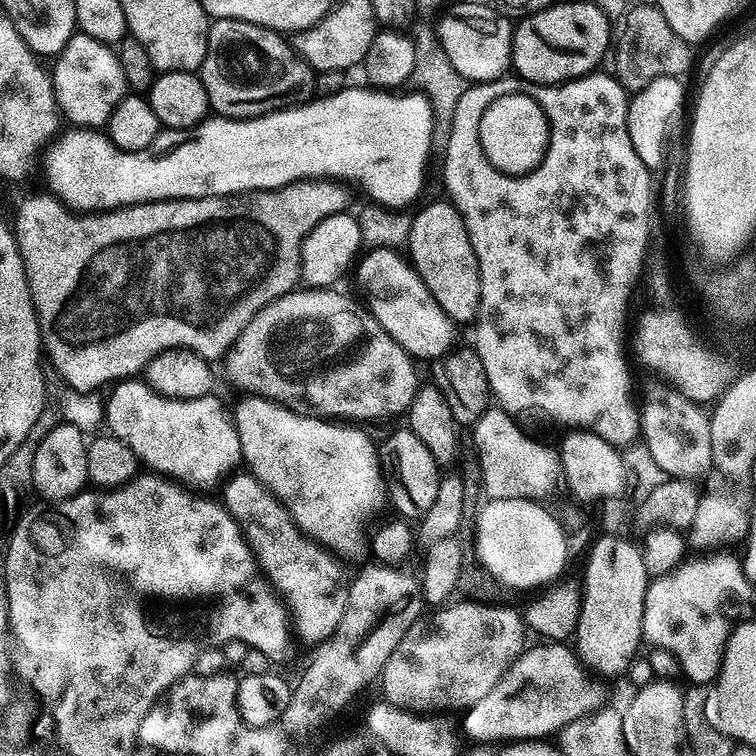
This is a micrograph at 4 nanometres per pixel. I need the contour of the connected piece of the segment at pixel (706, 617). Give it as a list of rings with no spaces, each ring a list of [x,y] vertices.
[[[706,554],[700,560],[685,559],[675,571],[666,576],[659,576],[649,583],[646,590],[646,602],[642,614],[643,643],[652,648],[670,650],[674,658],[678,658],[681,673],[689,676],[696,684],[708,686],[719,677],[720,663],[724,660],[724,647],[730,643],[734,627],[732,615],[736,612],[736,604],[744,604],[752,596],[754,584],[744,575],[742,560],[739,555]]]

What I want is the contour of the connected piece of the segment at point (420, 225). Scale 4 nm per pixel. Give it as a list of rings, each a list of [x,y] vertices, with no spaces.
[[[441,198],[433,204],[428,204],[420,213],[411,217],[408,237],[406,241],[407,259],[422,278],[426,290],[442,306],[442,310],[455,320],[457,325],[475,321],[476,311],[480,305],[480,275],[478,274],[478,258],[474,258],[474,246],[470,246],[470,234],[466,234],[466,222],[462,222],[462,214],[447,199]]]

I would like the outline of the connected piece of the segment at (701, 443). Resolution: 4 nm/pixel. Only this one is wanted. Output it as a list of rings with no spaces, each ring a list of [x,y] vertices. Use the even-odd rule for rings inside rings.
[[[677,392],[662,400],[654,400],[641,411],[641,437],[654,462],[673,479],[695,480],[702,472],[712,472],[715,456],[710,448],[709,415]]]

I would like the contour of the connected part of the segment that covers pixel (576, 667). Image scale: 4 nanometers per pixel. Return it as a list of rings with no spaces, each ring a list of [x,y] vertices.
[[[540,642],[537,648],[531,648],[521,652],[520,657],[508,665],[504,676],[496,683],[494,690],[486,694],[486,698],[474,702],[474,706],[463,713],[464,732],[470,739],[477,740],[480,744],[499,745],[501,742],[527,742],[552,738],[560,729],[574,722],[574,718],[582,718],[588,712],[595,712],[605,703],[603,690],[588,680],[589,675],[580,663],[579,656],[567,643]]]

